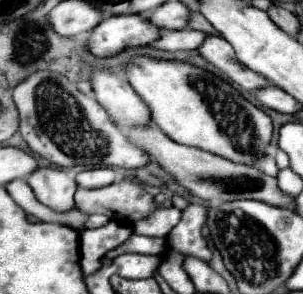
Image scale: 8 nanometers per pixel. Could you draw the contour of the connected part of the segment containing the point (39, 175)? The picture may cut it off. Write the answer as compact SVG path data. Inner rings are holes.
M39 167L27 177L27 183L33 189L35 197L53 211L65 213L75 207L73 195L77 191L77 183L67 171Z

